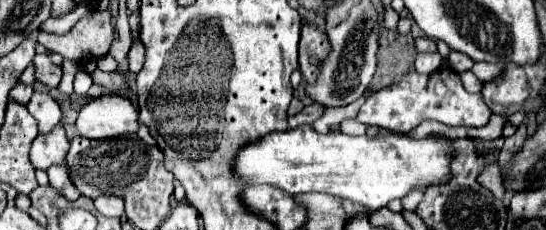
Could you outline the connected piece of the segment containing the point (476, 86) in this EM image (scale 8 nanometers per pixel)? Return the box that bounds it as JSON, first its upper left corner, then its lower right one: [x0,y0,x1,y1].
[461,71,483,93]

